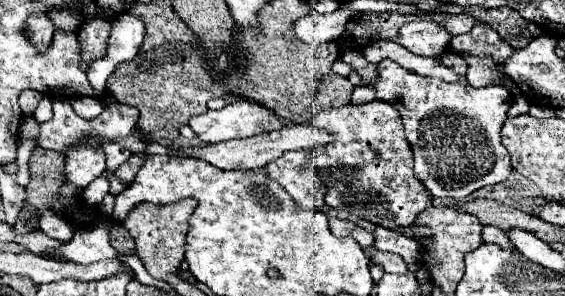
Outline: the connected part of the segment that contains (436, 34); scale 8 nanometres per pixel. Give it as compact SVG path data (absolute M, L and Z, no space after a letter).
M416 19L400 27L396 43L422 57L442 57L452 35L435 22Z

